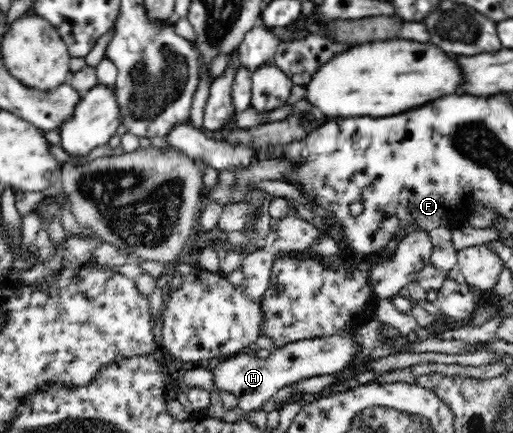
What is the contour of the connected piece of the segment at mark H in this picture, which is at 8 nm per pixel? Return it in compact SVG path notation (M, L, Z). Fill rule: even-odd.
M339 333L329 337L301 340L284 345L273 351L267 358L244 352L222 359L222 362L212 370L212 374L216 387L220 391L231 391L233 395L237 396L238 407L241 410L244 412L255 411L272 399L278 389L289 385L289 383L348 371L356 364L355 353L359 353L359 349L355 347L353 341L355 341L354 334L341 336Z

